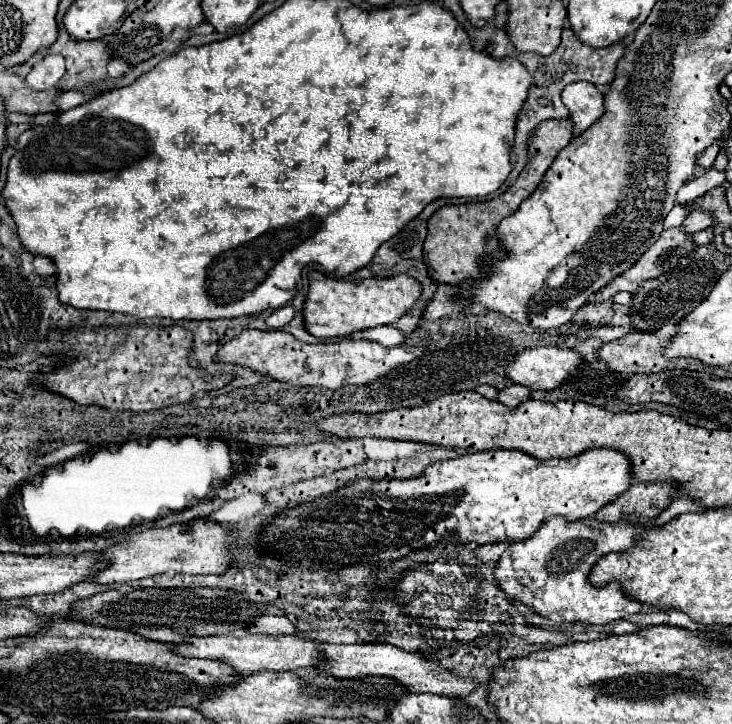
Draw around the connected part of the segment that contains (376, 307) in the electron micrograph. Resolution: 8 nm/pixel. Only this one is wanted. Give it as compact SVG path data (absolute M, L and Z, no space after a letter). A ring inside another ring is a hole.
M318 270L308 272L308 296L302 308L304 328L316 338L346 338L356 330L366 330L398 320L408 308L412 308L420 296L420 284L406 276L368 278L368 280L338 280L324 276Z

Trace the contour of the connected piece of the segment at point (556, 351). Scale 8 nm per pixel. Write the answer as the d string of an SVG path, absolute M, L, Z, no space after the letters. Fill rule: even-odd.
M526 348L516 354L504 376L530 390L552 390L578 368L582 358L570 348Z

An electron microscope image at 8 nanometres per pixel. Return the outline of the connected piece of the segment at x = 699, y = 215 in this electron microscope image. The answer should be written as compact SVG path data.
M695 210L687 216L681 230L686 234L696 233L711 226L712 221L713 218L710 212Z

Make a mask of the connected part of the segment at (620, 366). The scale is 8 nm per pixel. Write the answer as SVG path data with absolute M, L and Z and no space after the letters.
M630 332L624 338L604 344L598 350L598 360L606 362L610 370L620 374L654 374L664 368L672 370L680 360L668 360L662 356L668 338L658 338L648 332Z

